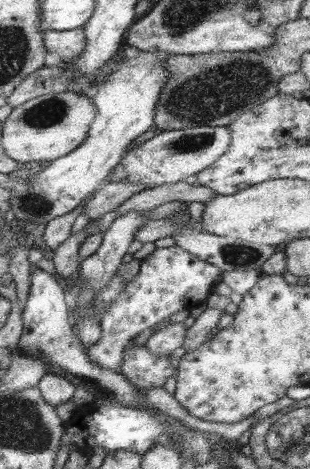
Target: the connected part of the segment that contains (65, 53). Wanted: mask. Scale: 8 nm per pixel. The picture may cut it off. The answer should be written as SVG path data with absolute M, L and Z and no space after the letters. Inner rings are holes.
M51 30L45 33L45 45L47 52L55 52L64 62L73 61L81 57L86 48L85 30Z

